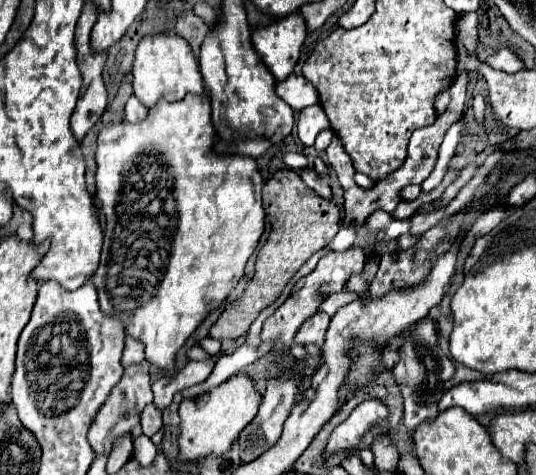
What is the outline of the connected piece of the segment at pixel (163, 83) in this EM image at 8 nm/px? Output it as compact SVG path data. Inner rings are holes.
M158 34L158 36L146 36L138 48L136 48L136 58L134 58L134 96L150 110L156 106L160 98L168 102L176 102L178 98L184 98L188 92L192 94L204 94L204 82L200 76L198 62L188 46L180 36L170 36L170 34Z

